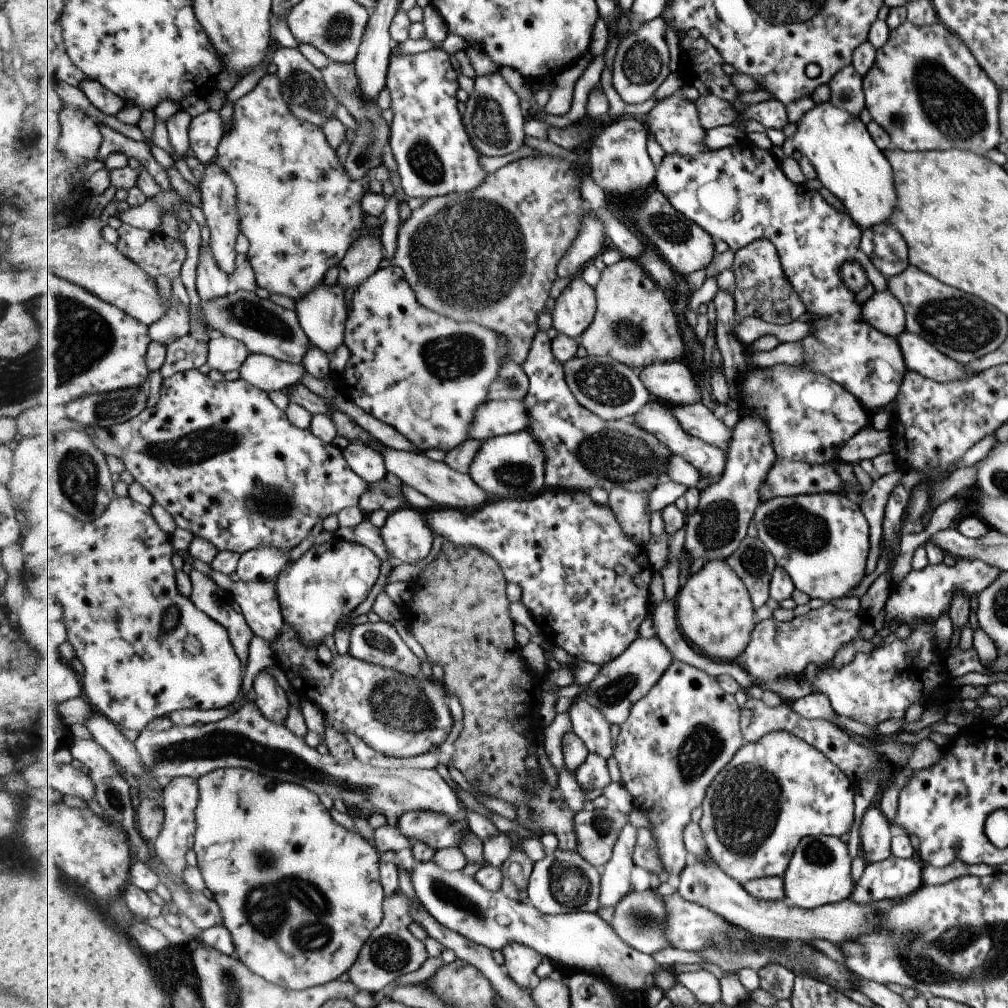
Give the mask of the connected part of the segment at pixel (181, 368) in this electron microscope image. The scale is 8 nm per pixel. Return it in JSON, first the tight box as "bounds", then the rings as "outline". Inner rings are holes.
{"bounds":[161,334,209,380],"outline":[[[188,334],[178,338],[167,347],[166,361],[161,367],[164,380],[190,370],[197,370],[208,363],[209,345],[195,340]]]}

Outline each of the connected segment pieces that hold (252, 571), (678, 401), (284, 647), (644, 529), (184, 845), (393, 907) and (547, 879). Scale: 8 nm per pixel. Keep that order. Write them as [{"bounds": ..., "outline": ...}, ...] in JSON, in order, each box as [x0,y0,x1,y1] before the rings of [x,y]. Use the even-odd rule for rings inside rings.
[{"bounds":[237,548,291,582],"outline":[[[256,548],[241,555],[237,574],[247,582],[275,582],[291,560],[291,552],[281,548]]]},{"bounds":[639,362,701,406],"outline":[[[657,362],[651,364],[649,368],[643,368],[639,375],[653,398],[660,399],[668,405],[687,406],[701,402],[701,388],[693,379],[691,366],[687,366],[687,362]]]},{"bounds":[271,622,455,758],"outline":[[[287,622],[284,623],[279,640],[273,640],[271,644],[277,665],[301,698],[305,697],[321,708],[326,724],[331,724],[331,728],[339,730],[341,734],[355,734],[373,750],[383,755],[401,758],[437,751],[437,747],[449,738],[455,720],[447,703],[449,694],[442,682],[435,680],[429,682],[429,680],[423,680],[422,676],[413,678],[403,672],[358,659],[350,653],[339,653],[335,658],[326,660],[327,664],[324,664],[316,656],[317,646],[305,644],[297,628],[291,628]]]},{"bounds":[609,486,651,548],"outline":[[[617,486],[609,491],[609,505],[625,534],[646,548],[651,540],[651,508],[648,492],[631,492],[625,486]]]},{"bounds":[153,777,201,878],"outline":[[[177,777],[164,788],[164,798],[161,800],[164,807],[164,828],[159,838],[153,842],[156,857],[163,862],[171,874],[184,878],[187,870],[187,856],[195,844],[197,832],[197,806],[199,806],[201,792],[198,781],[191,777]]]},{"bounds":[347,892,429,993],"outline":[[[397,892],[393,898],[385,898],[383,908],[384,918],[381,926],[373,931],[371,938],[359,953],[357,962],[347,972],[349,980],[357,984],[361,990],[373,993],[387,988],[397,978],[415,972],[429,958],[425,942],[417,940],[409,930],[409,926],[415,920],[413,920],[413,912],[407,896]]]},{"bounds":[527,848,602,915],"outline":[[[557,848],[545,856],[543,860],[534,864],[528,882],[527,894],[529,894],[532,905],[548,915],[585,911],[595,913],[602,907],[600,899],[601,871],[602,869],[585,860],[580,852],[569,852],[569,850]]]}]

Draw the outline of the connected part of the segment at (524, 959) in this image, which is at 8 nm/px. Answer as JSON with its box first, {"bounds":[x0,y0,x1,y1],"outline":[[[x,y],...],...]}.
{"bounds":[503,942,543,989],"outline":[[[521,942],[508,944],[503,948],[505,969],[510,977],[524,989],[528,989],[531,978],[535,976],[539,964],[543,962],[543,957],[535,948],[521,944]]]}

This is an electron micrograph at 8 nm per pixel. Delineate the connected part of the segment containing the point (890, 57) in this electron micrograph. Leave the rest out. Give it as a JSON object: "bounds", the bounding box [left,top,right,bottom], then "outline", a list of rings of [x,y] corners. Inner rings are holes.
{"bounds":[862,19,1000,157],"outline":[[[907,19],[897,28],[891,30],[887,42],[874,50],[875,58],[871,68],[867,70],[867,74],[862,76],[862,92],[864,96],[864,108],[867,109],[873,121],[875,121],[890,138],[891,147],[899,150],[907,151],[921,151],[923,150],[949,150],[949,148],[965,148],[969,152],[975,152],[979,156],[986,157],[987,152],[993,151],[999,144],[1000,132],[998,126],[998,110],[999,108],[999,90],[993,84],[992,80],[981,70],[980,64],[977,64],[975,58],[970,53],[970,50],[963,44],[963,41],[953,34],[945,25],[942,25],[938,20],[933,24],[915,26]]]}

